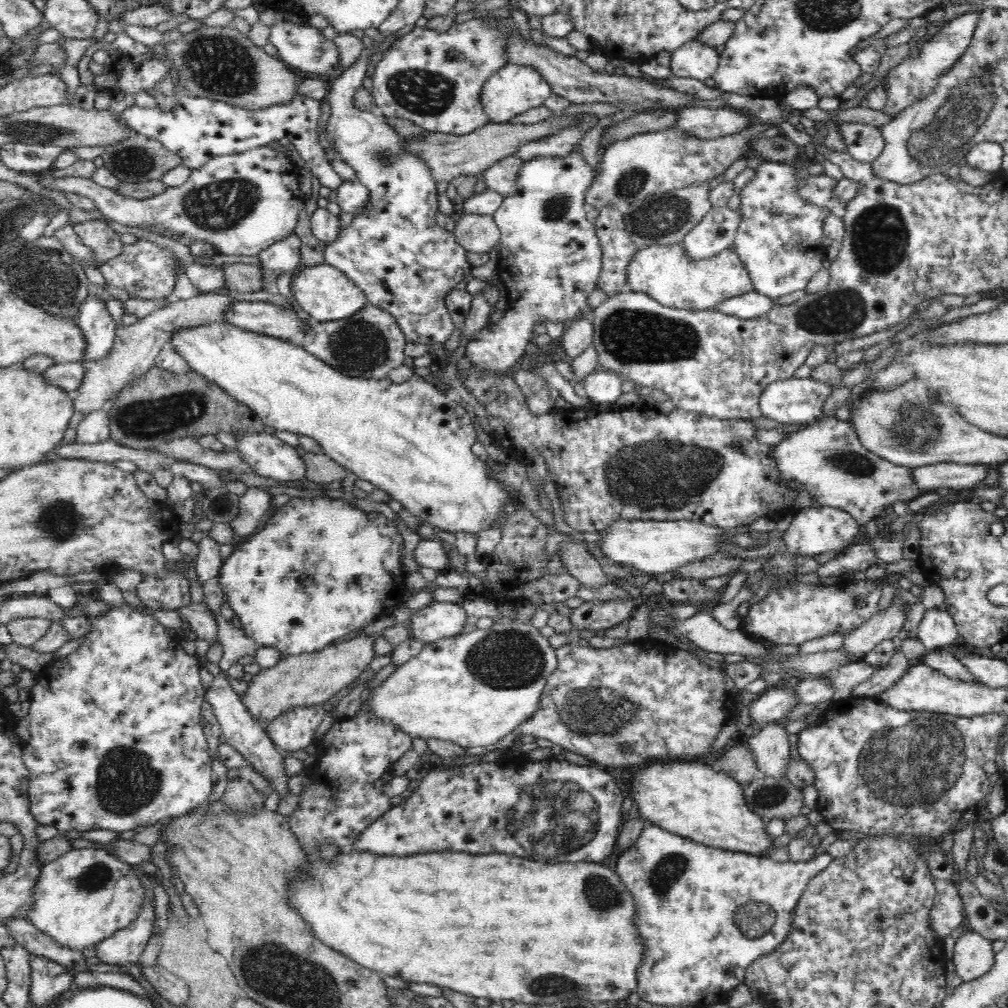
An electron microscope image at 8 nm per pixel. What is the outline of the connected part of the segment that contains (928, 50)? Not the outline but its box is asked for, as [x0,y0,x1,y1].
[883,12,982,117]

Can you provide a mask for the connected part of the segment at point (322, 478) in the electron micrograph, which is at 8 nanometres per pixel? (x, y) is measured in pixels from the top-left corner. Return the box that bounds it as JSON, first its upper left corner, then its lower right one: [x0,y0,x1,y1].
[302,452,346,483]

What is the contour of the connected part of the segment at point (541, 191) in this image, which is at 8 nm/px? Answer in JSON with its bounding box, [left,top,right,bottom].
[466,152,602,376]

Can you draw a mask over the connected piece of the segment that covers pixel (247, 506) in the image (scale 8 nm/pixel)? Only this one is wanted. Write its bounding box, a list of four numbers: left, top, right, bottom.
[229,488,272,544]

